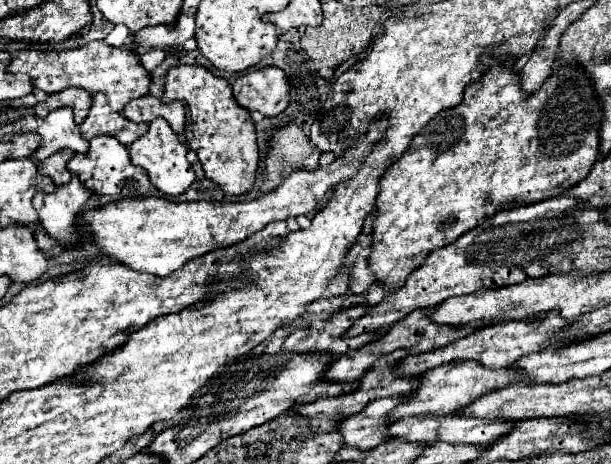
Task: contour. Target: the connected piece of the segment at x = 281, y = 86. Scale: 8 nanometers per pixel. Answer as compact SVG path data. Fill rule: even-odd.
M262 68L240 76L234 84L236 102L262 116L278 116L290 102L288 78L280 68Z

